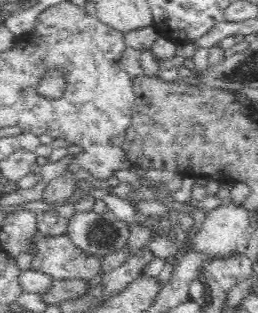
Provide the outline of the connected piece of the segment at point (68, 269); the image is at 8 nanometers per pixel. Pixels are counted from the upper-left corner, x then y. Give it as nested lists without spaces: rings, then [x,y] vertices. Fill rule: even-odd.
[[[67,234],[60,236],[37,236],[34,240],[36,252],[32,255],[32,270],[43,272],[52,279],[92,280],[100,274],[100,262],[90,256],[90,253],[77,247]]]

